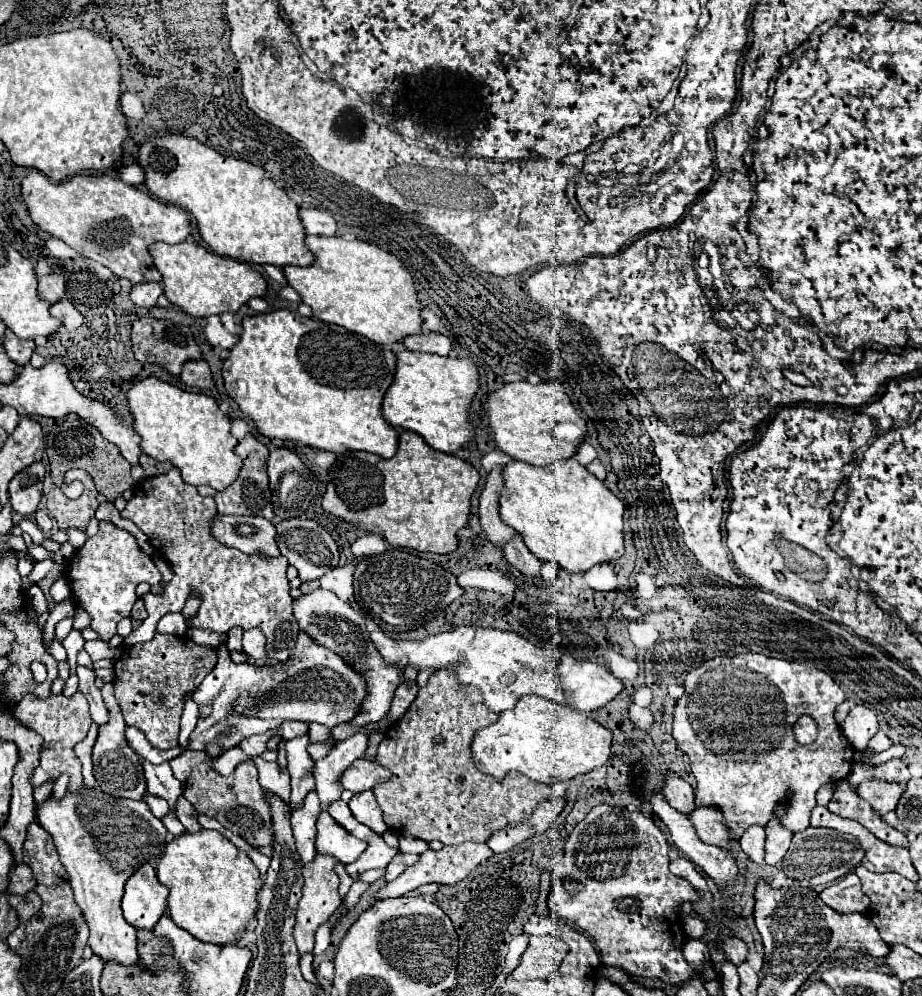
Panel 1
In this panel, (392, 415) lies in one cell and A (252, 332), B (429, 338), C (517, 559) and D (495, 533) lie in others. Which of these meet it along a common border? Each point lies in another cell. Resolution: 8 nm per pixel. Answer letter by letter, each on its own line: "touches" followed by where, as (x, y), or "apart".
A: touches (383, 395)
B: touches (429, 352)
C: apart
D: apart

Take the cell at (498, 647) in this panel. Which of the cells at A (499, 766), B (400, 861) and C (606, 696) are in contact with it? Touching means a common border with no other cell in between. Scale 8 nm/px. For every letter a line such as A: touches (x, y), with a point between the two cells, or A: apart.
A: touches (536, 695)
B: apart
C: touches (559, 680)

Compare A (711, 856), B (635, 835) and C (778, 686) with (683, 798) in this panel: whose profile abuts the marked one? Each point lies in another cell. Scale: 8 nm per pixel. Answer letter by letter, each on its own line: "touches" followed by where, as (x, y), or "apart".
A: touches (670, 804)
B: apart
C: touches (693, 798)

